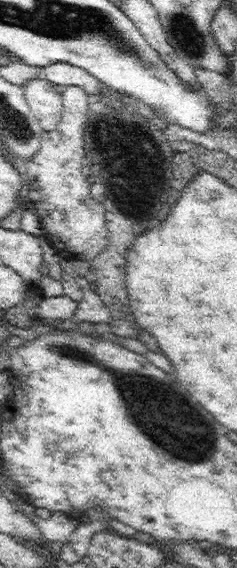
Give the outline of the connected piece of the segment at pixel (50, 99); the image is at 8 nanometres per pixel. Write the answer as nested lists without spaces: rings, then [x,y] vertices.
[[[44,80],[26,81],[23,85],[26,103],[41,128],[46,131],[54,129],[63,114],[63,99],[54,86],[55,84]]]

